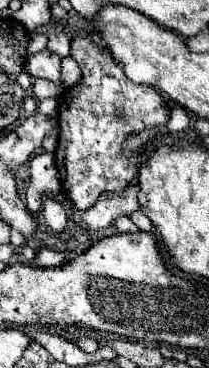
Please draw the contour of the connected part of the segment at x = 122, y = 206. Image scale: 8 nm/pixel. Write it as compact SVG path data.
M131 184L131 188L125 188L123 192L103 192L89 210L75 210L73 218L75 224L81 228L93 228L101 230L107 228L115 218L119 216L129 216L131 212L139 210L137 202L139 186Z

